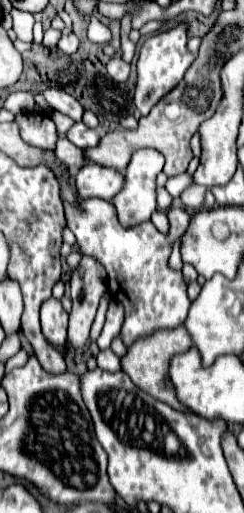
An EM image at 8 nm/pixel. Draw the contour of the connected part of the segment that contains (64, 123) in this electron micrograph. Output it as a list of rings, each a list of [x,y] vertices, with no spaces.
[[[52,113],[50,115],[52,117],[52,121],[56,123],[56,127],[58,127],[58,133],[60,135],[66,135],[66,131],[72,127],[72,119],[68,119],[68,115],[62,115],[62,113]]]

